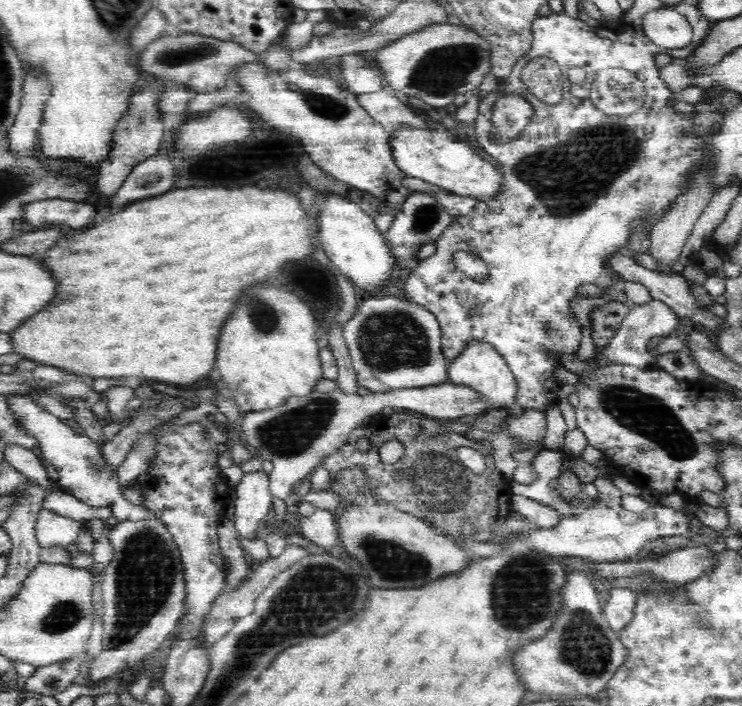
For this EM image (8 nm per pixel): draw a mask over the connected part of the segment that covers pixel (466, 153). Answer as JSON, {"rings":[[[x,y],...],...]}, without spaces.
{"rings":[[[434,126],[424,130],[405,127],[390,135],[387,144],[394,164],[408,177],[426,181],[451,193],[486,201],[502,186],[502,174],[490,162],[474,153],[474,144],[458,132],[448,132],[443,127],[434,129]]]}

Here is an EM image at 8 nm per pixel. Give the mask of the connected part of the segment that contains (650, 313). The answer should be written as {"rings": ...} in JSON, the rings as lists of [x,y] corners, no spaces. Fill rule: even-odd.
{"rings":[[[652,299],[648,304],[632,305],[630,312],[626,314],[626,318],[622,321],[620,328],[616,330],[616,334],[612,340],[603,347],[604,355],[609,361],[617,361],[618,363],[626,363],[642,368],[652,369],[657,368],[655,358],[648,355],[646,352],[646,343],[654,336],[672,335],[672,332],[680,323],[679,316],[663,302]]]}

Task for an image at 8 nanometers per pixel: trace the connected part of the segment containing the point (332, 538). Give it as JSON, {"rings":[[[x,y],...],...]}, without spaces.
{"rings":[[[318,508],[309,517],[299,519],[300,535],[312,544],[333,552],[338,538],[335,522],[324,508]]]}

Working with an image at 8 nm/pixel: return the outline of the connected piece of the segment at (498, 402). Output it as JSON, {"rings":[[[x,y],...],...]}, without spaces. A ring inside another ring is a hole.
{"rings":[[[471,338],[468,339],[464,344],[462,351],[455,356],[449,362],[449,381],[454,383],[461,383],[462,386],[467,386],[468,388],[473,388],[479,398],[483,398],[489,404],[490,408],[507,408],[511,414],[511,418],[516,418],[516,416],[522,416],[526,409],[532,408],[521,408],[518,406],[518,385],[515,384],[515,376],[507,365],[505,358],[497,351],[494,347],[490,346],[488,342],[481,342],[481,339]]]}

